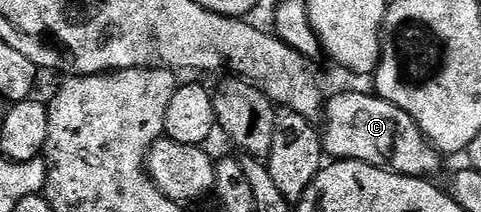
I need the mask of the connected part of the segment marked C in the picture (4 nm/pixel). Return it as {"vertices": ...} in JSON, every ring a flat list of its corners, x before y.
{"vertices":[[371,91,339,93,332,101,330,98,325,105,321,136,323,151,328,158,336,161,360,161,378,169,388,168,406,177,431,179,444,161,439,150,431,144,431,140,408,113]]}

